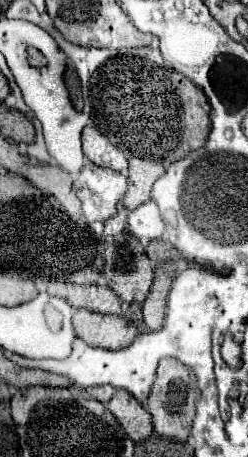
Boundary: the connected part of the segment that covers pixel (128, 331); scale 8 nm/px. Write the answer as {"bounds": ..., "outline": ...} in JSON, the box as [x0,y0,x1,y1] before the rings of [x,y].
{"bounds":[73,310,139,350],"outline":[[[77,310],[73,314],[73,328],[89,346],[101,346],[107,350],[127,348],[139,334],[135,324],[125,316],[101,316],[89,310]]]}

